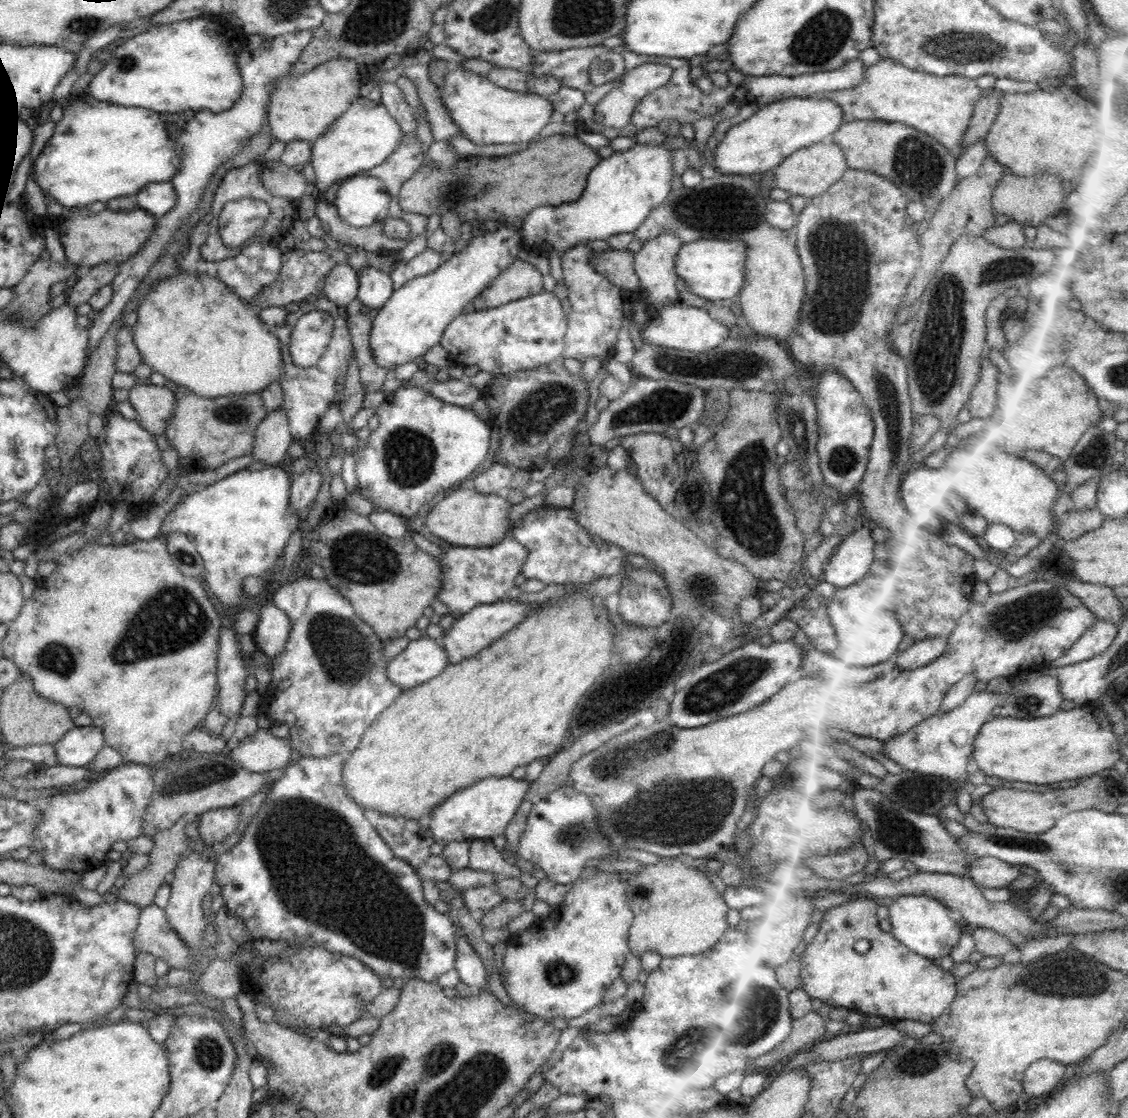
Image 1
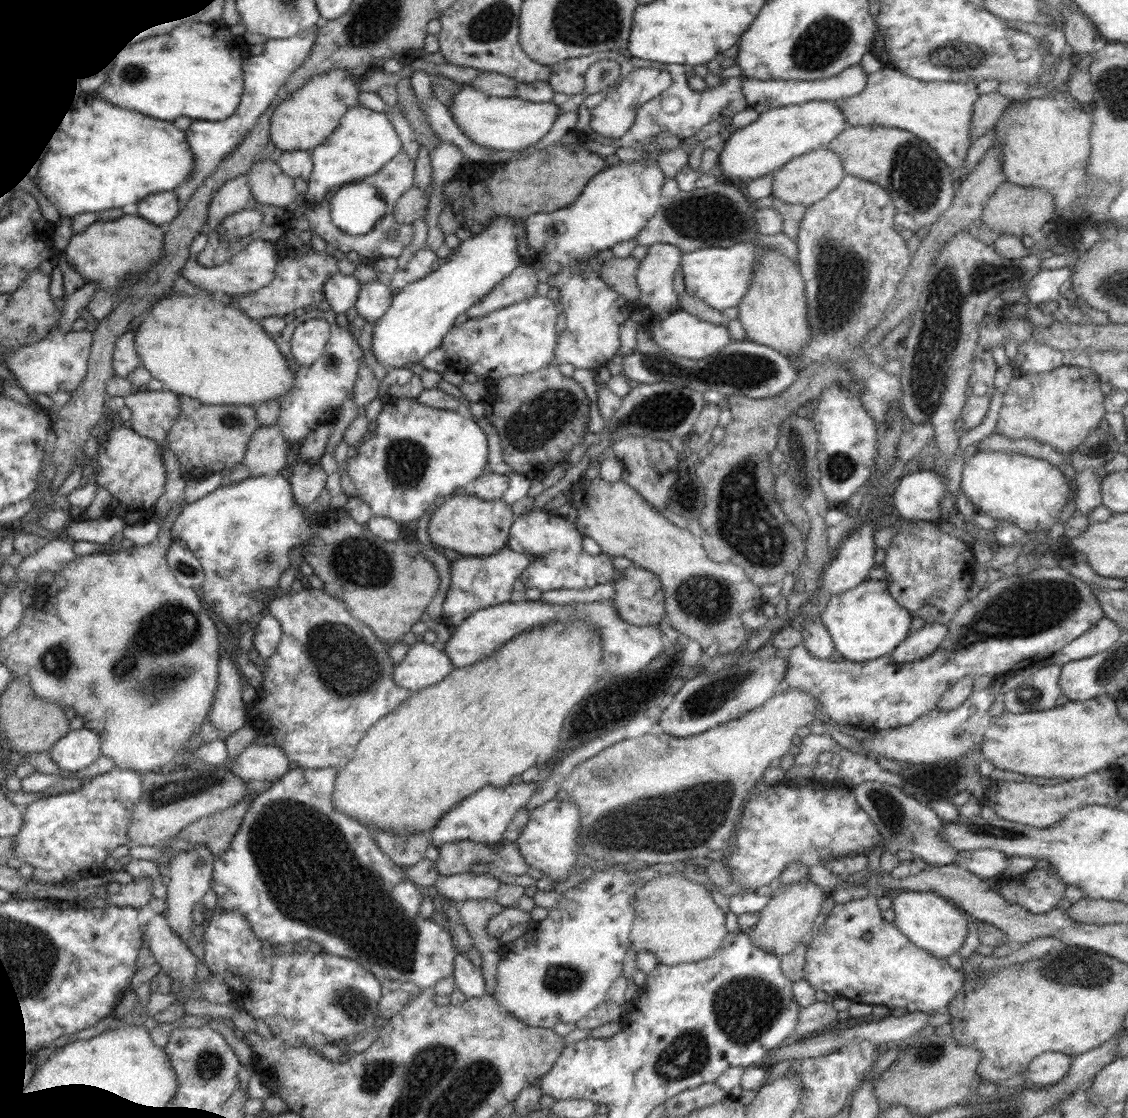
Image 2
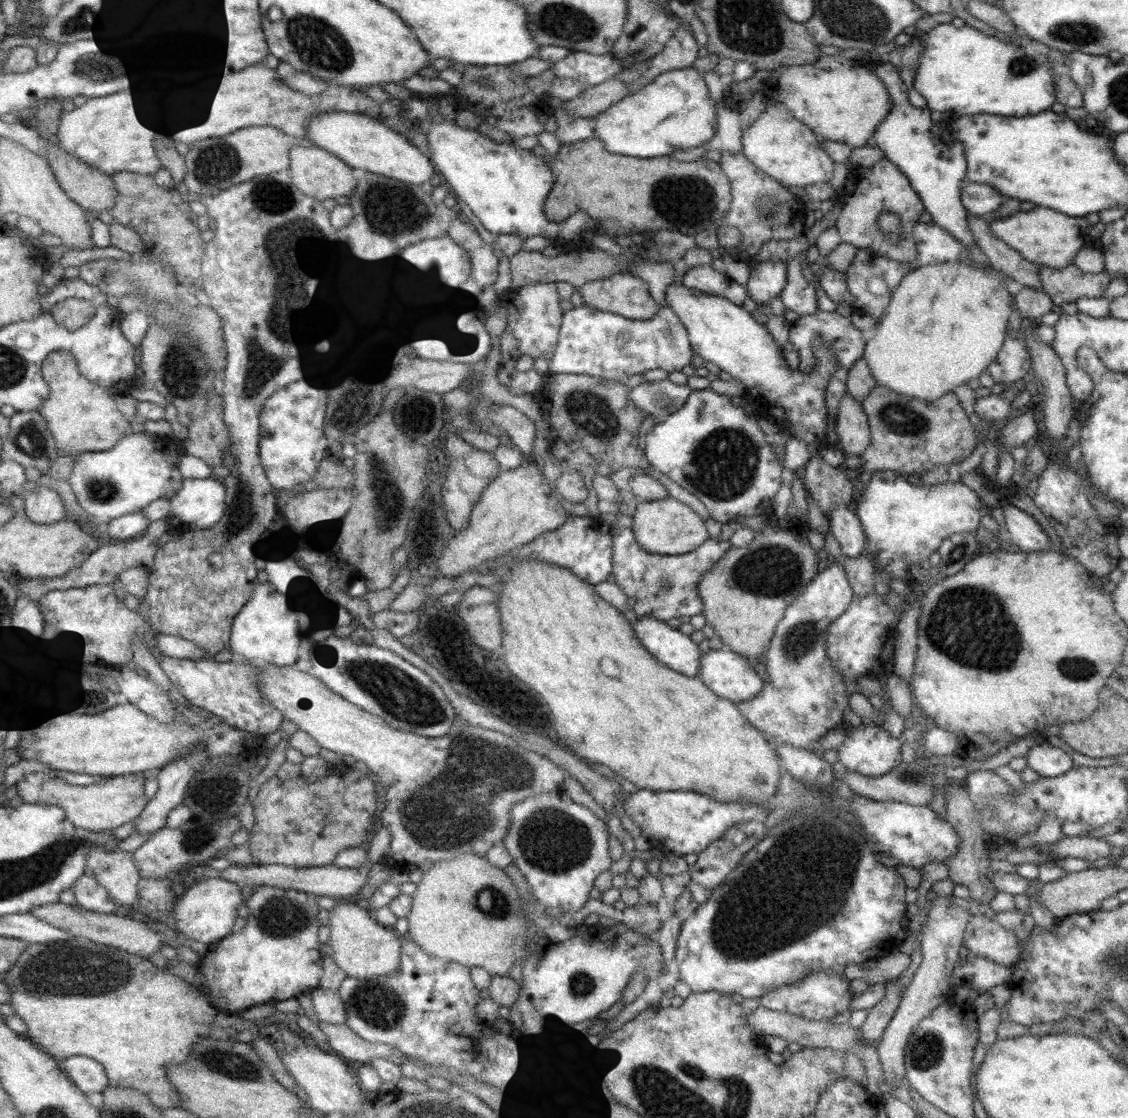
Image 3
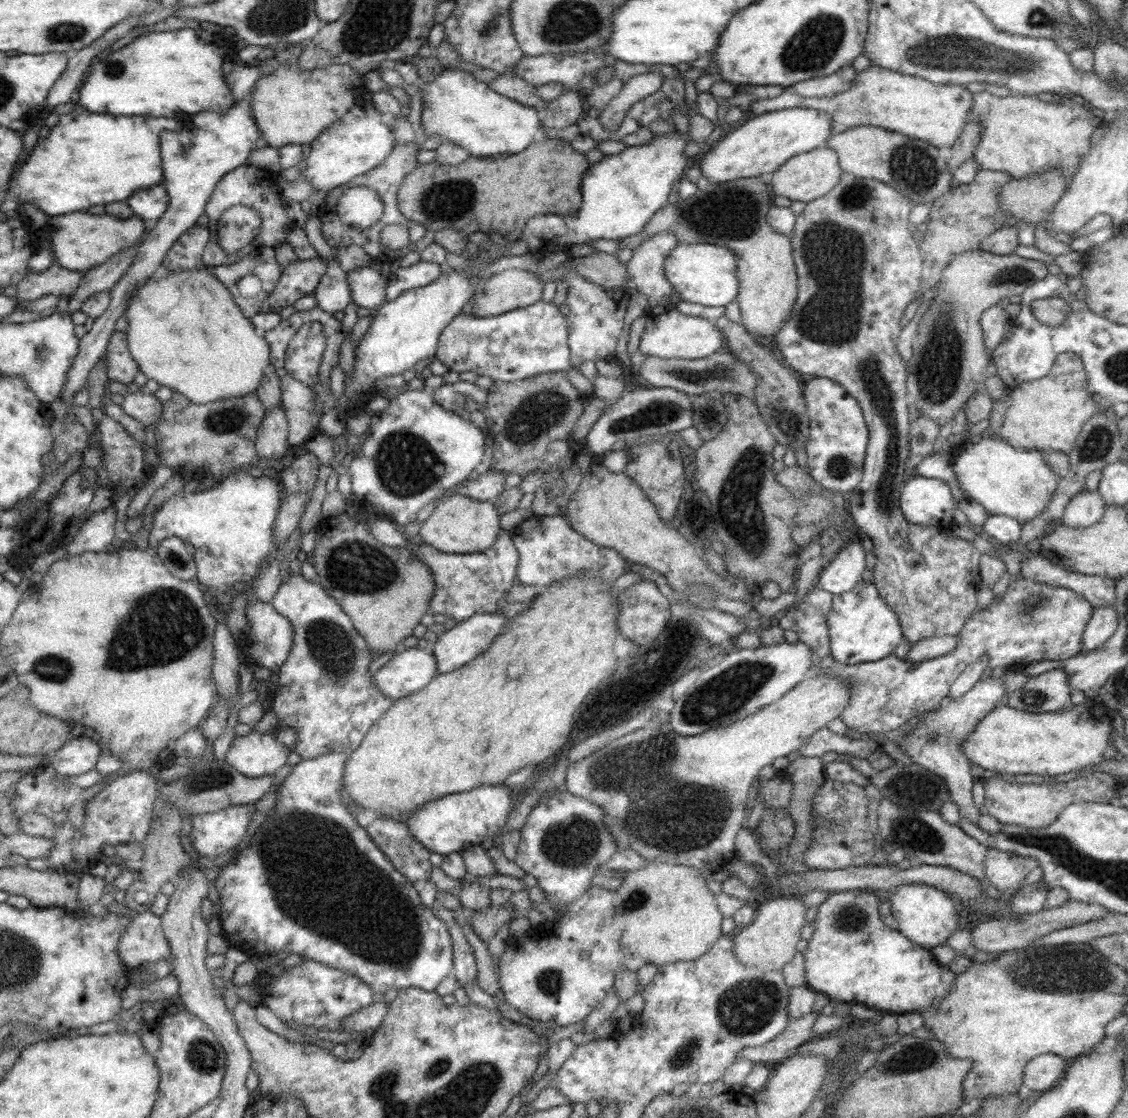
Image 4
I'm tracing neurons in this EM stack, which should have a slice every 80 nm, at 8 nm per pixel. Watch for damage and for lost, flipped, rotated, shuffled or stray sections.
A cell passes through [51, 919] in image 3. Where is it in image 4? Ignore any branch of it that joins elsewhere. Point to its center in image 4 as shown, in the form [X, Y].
[996, 936]

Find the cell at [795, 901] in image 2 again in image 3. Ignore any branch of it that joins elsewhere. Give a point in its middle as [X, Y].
[363, 949]

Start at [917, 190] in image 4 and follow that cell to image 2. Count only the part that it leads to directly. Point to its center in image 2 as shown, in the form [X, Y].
[920, 184]

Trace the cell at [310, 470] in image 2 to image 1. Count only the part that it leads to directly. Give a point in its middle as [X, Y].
[304, 488]

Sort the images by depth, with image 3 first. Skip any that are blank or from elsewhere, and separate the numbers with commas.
3, 4, 1, 2

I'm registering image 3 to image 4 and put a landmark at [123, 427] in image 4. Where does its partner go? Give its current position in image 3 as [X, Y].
[1004, 427]

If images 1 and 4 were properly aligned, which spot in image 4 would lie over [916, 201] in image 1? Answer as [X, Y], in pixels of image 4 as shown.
[913, 208]

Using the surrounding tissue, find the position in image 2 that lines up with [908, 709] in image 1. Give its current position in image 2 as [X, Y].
[911, 702]

